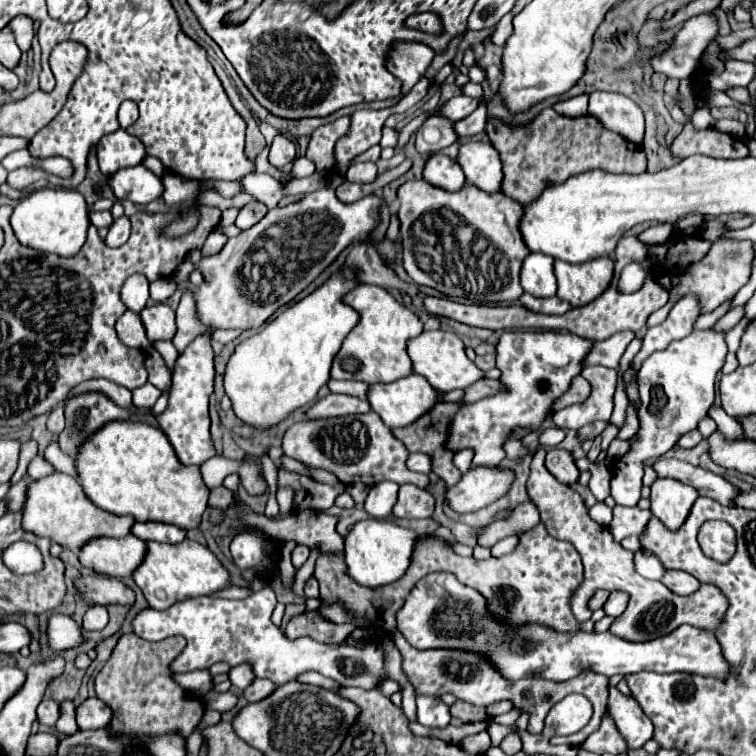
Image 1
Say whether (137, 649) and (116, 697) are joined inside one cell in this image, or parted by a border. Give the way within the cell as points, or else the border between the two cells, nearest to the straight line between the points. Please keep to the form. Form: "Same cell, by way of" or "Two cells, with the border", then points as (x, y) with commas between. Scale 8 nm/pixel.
Same cell, by way of (118, 693)

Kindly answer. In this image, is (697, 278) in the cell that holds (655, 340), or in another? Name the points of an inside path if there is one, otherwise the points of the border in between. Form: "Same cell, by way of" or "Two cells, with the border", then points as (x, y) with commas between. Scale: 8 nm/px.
Two cells, with the border (648, 328), (663, 323), (670, 309), (687, 294), (699, 295), (701, 314)

